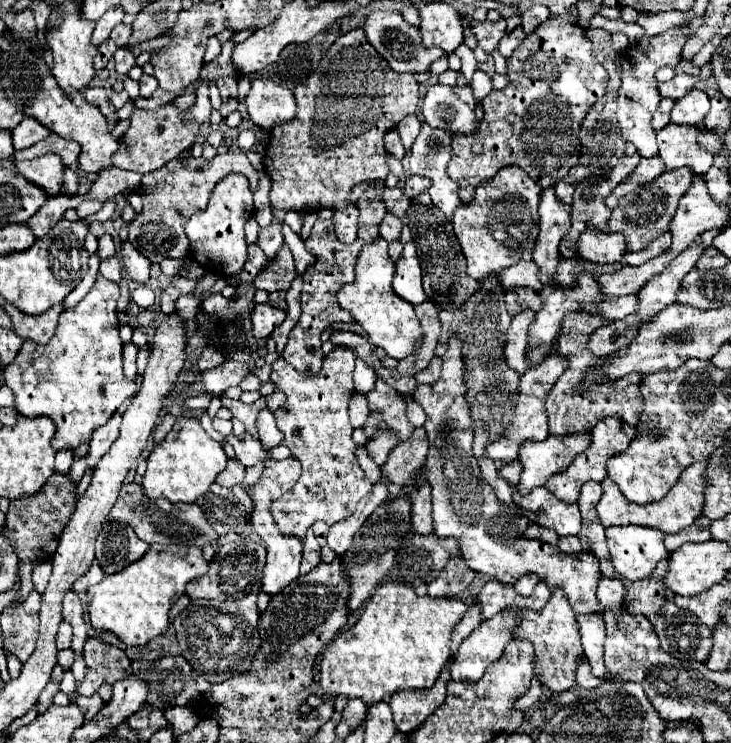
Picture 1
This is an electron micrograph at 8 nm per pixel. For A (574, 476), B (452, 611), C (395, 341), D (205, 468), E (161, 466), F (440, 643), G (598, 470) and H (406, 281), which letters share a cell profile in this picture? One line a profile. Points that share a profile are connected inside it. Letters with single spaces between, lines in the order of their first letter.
A G
B F
C
D E
H

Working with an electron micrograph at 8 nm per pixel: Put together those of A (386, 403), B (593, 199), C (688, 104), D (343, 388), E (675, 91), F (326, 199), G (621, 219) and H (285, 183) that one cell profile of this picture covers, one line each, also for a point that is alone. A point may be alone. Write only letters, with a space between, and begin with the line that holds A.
A
B
C
D
E
F H
G

